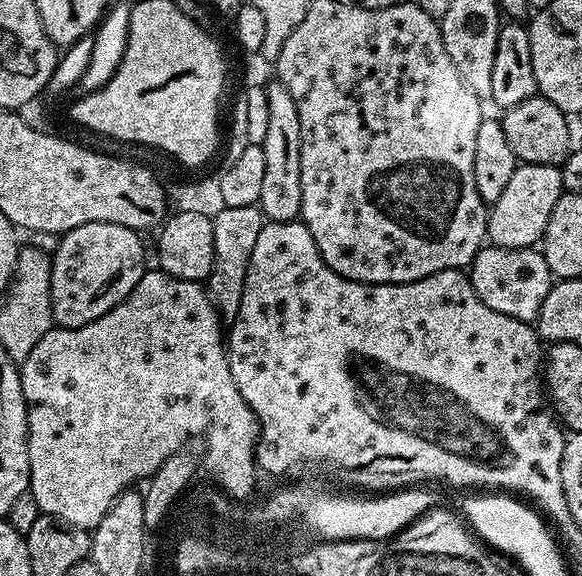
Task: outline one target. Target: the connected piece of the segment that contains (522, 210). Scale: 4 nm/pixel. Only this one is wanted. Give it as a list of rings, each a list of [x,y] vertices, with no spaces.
[[[527,162],[519,164],[512,172],[500,200],[489,207],[486,219],[486,237],[500,248],[524,248],[541,243],[552,208],[556,200],[562,197],[562,172],[558,166],[545,166]]]

